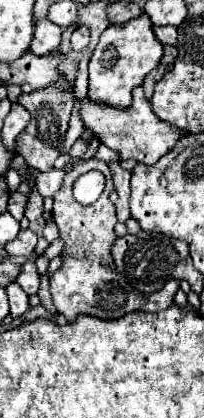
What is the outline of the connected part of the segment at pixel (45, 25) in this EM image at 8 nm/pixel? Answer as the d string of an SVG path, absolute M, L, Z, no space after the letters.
M48 18L38 20L34 28L34 40L32 40L30 52L36 56L50 54L60 44L60 34L62 34L62 28L52 24Z

